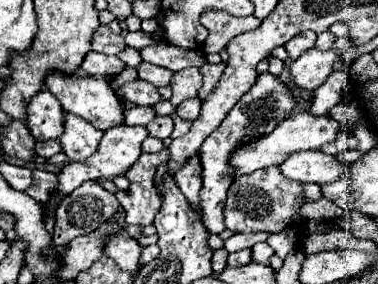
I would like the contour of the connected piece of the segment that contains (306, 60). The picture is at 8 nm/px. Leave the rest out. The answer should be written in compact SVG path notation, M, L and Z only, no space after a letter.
M308 49L290 63L290 79L296 87L314 91L328 79L336 59L338 55L334 51Z

